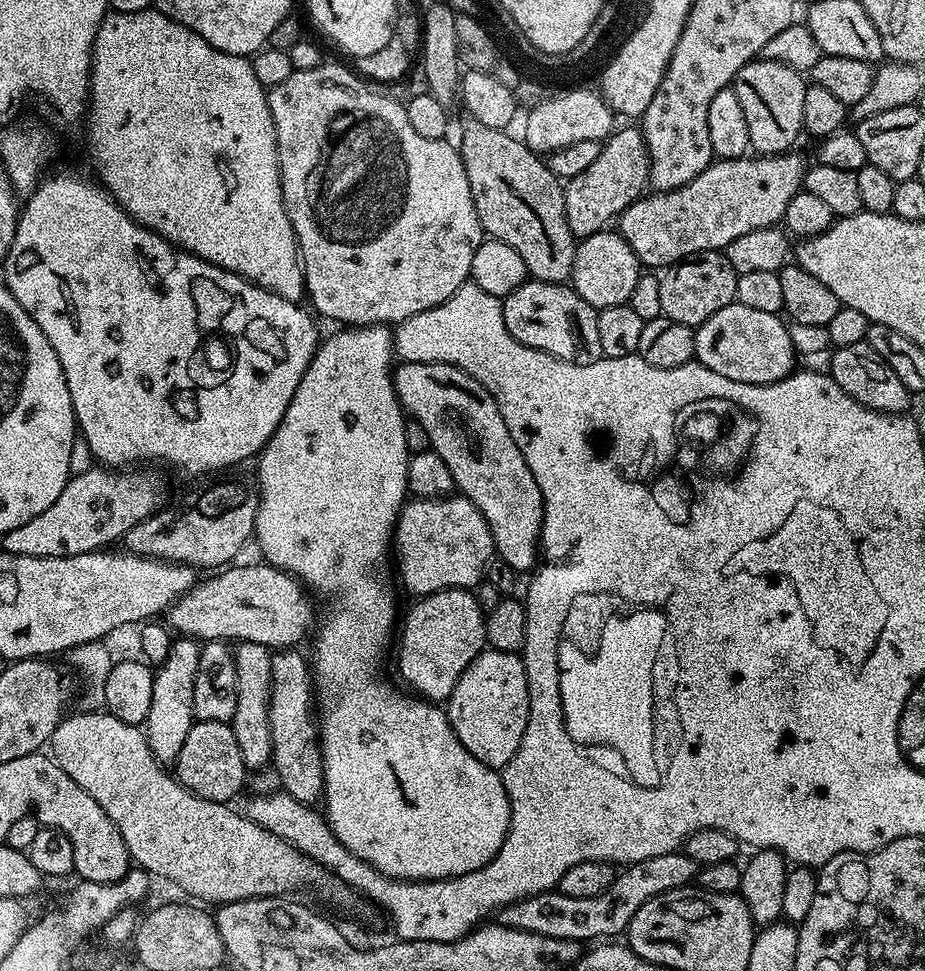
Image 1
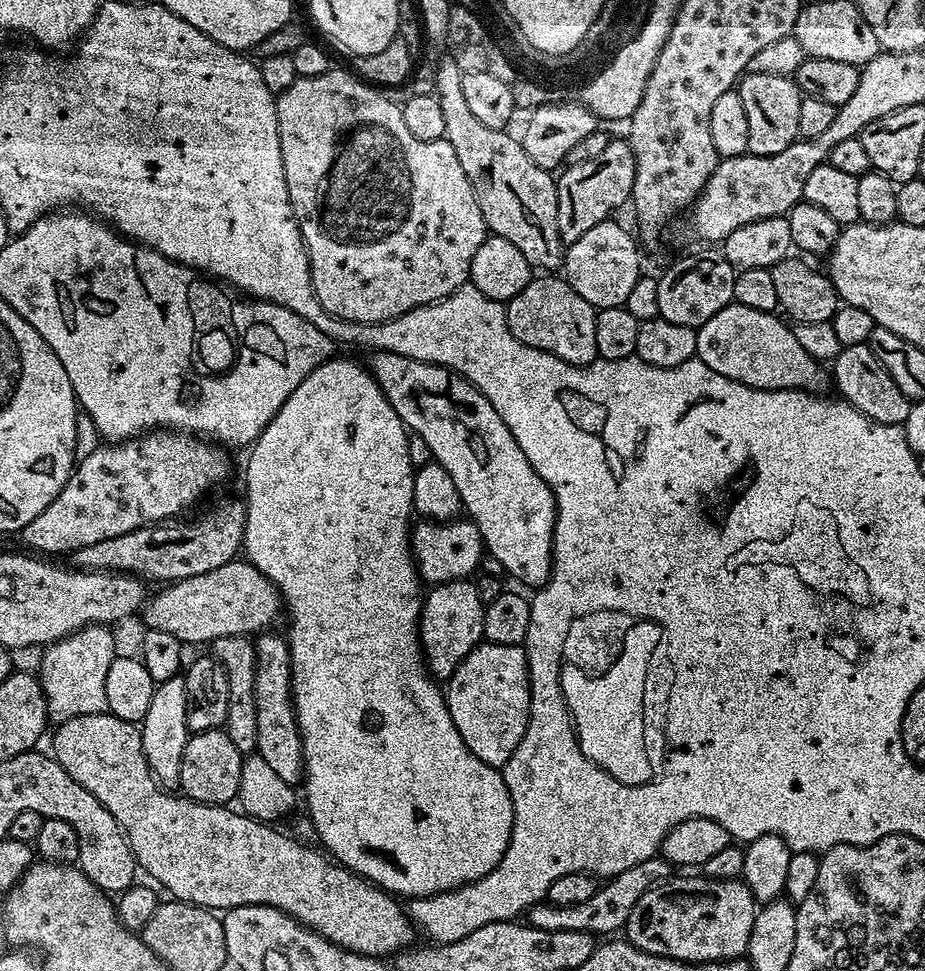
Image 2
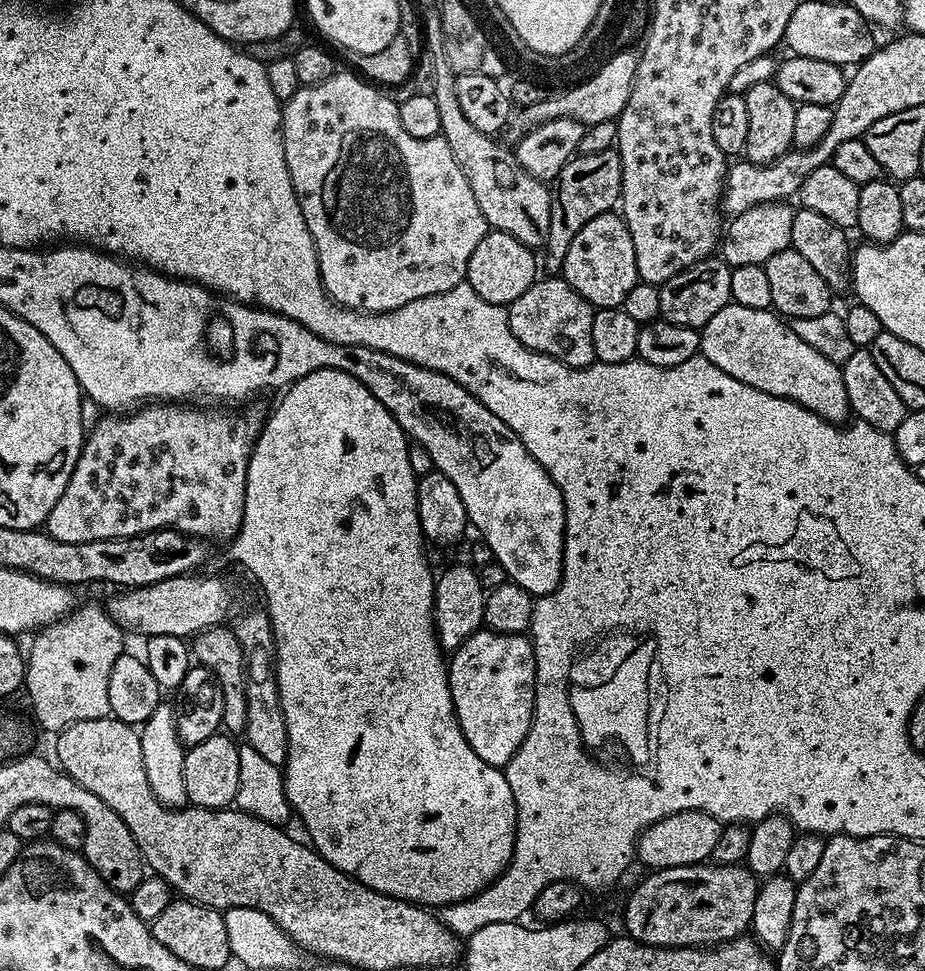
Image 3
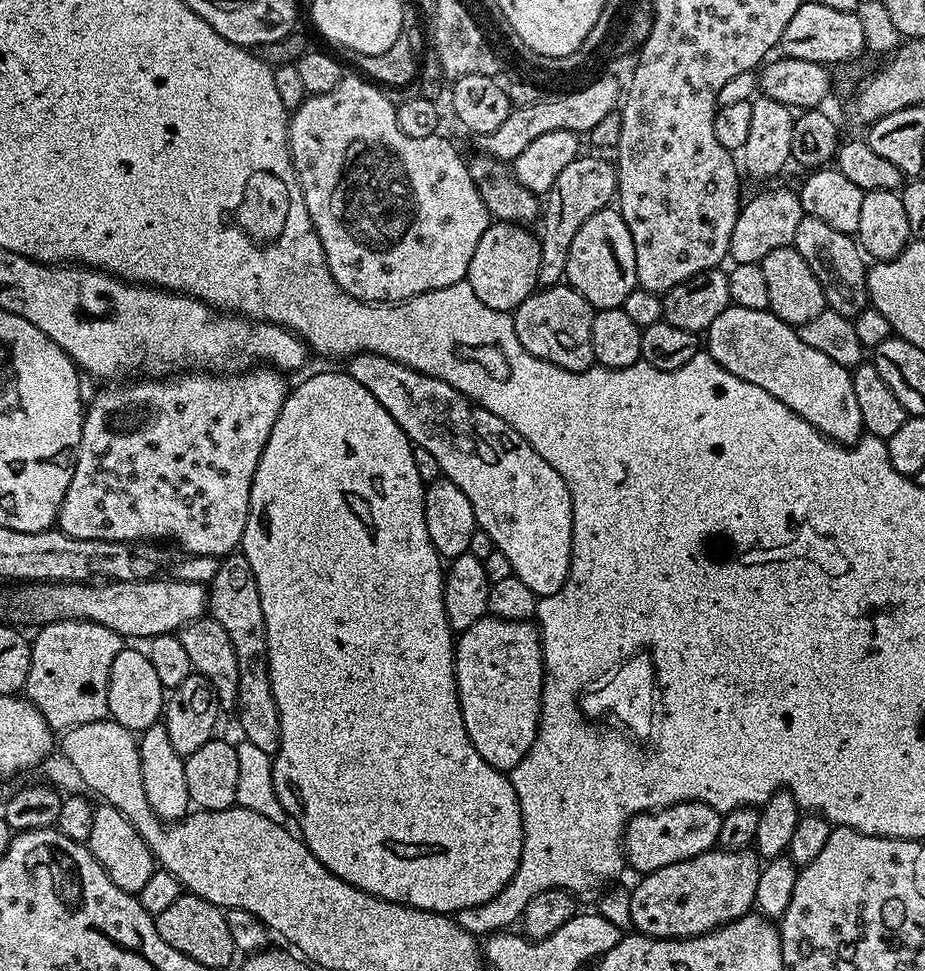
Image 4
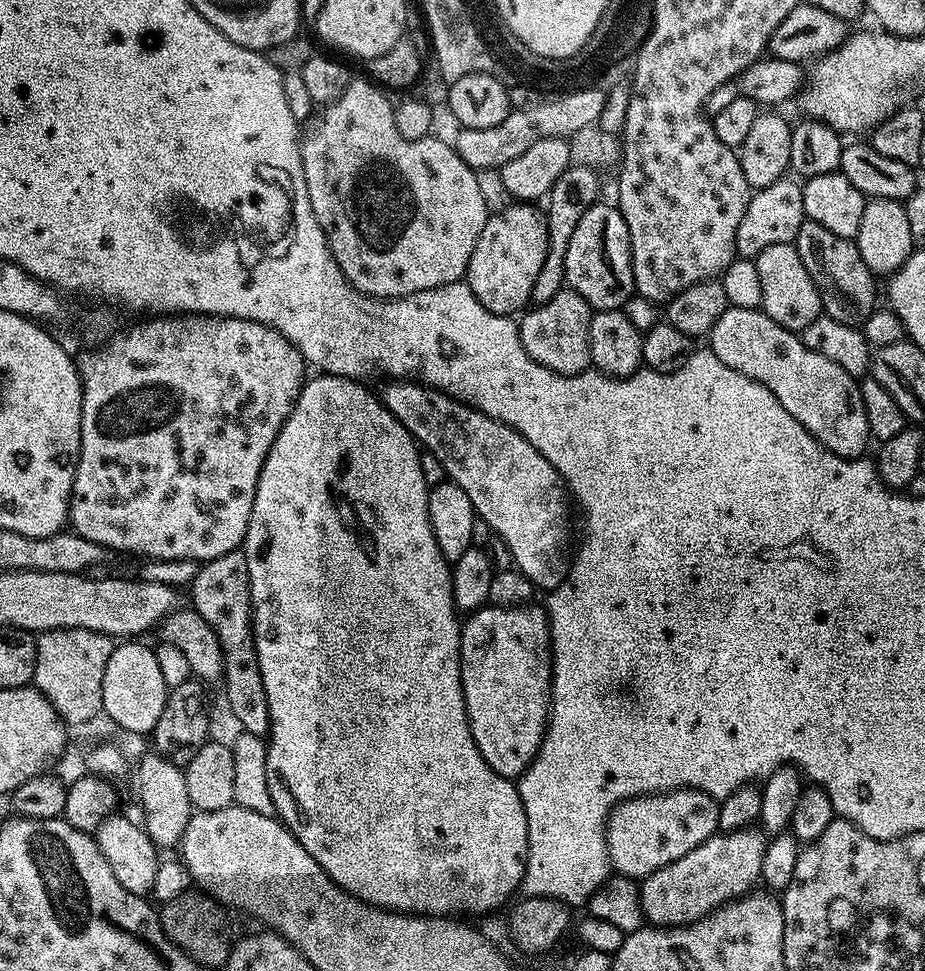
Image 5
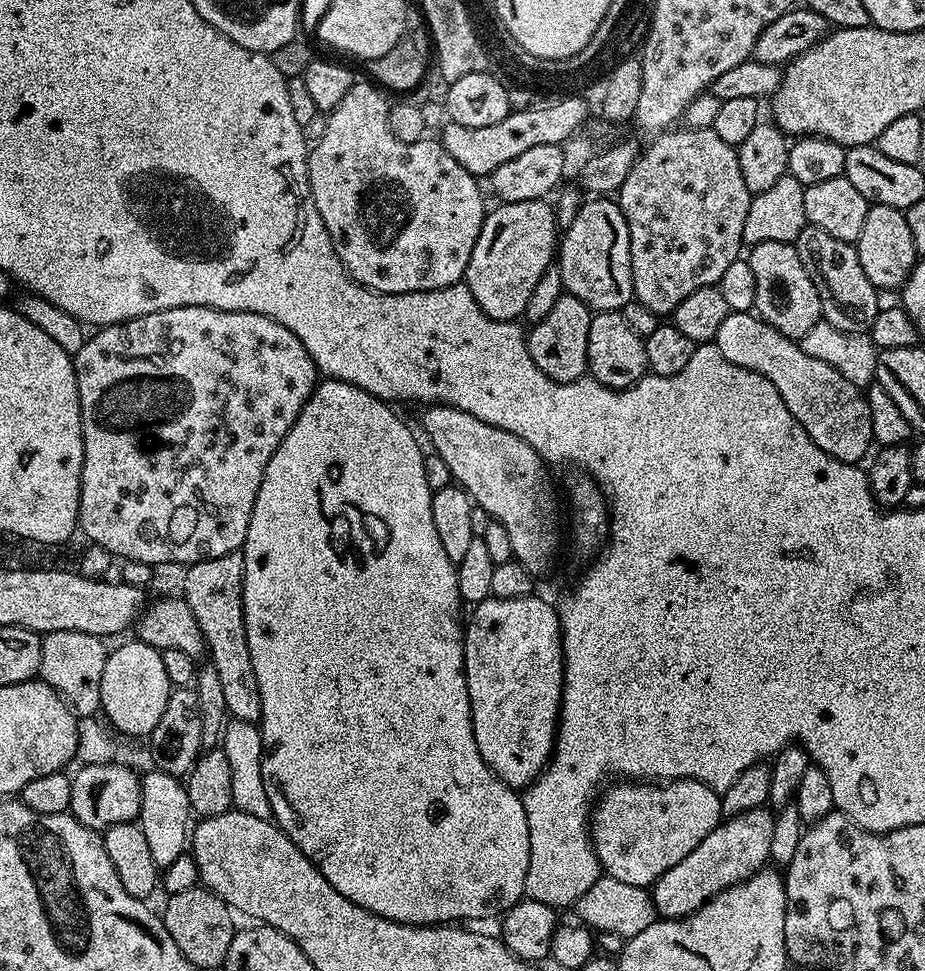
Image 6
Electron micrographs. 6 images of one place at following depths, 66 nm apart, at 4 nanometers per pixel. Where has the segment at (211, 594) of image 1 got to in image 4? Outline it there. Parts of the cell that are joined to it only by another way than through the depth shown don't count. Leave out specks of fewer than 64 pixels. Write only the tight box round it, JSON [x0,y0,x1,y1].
[8,580,208,638]

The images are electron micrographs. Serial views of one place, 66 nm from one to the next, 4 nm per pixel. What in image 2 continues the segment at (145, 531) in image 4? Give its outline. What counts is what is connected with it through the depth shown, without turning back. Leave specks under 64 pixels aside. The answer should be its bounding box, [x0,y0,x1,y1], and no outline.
[18,430,232,558]

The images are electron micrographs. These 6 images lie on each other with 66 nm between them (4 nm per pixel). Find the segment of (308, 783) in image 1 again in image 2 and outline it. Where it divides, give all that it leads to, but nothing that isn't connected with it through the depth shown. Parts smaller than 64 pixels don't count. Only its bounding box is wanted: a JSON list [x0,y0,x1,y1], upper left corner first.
[255,630,304,786]

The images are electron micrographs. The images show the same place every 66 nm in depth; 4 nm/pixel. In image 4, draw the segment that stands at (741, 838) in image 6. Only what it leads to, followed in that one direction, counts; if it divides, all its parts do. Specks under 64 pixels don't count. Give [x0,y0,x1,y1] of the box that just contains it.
[630,850,762,940]

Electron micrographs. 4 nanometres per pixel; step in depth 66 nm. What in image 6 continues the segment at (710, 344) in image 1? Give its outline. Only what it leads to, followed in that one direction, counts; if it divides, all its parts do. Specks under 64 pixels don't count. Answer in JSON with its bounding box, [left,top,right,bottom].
[714,312,872,465]

